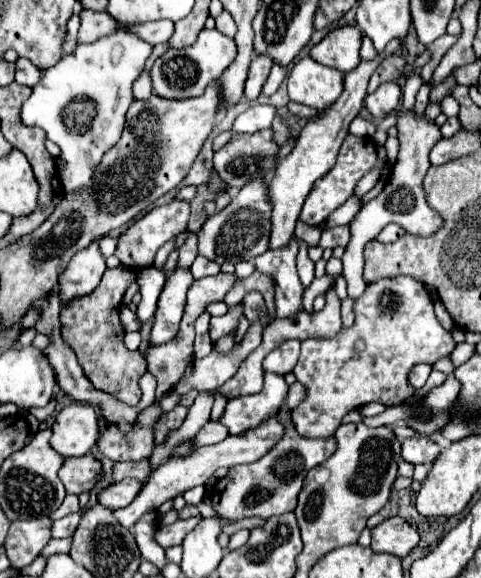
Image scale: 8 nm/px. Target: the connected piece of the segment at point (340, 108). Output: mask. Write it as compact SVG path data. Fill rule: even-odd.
M392 40L386 46L386 52L378 54L372 62L360 62L358 68L348 72L346 78L344 78L344 92L342 92L342 96L320 118L308 122L302 128L302 132L300 132L292 152L276 168L276 176L270 182L270 198L272 198L272 204L274 204L270 248L282 248L282 246L286 246L292 240L294 226L296 226L296 220L300 216L302 204L304 204L310 188L314 186L314 182L318 178L322 178L326 172L330 172L330 168L334 166L338 150L342 146L342 140L348 136L348 126L358 116L358 112L362 108L362 100L366 98L366 86L368 86L368 80L370 80L372 72L378 68L382 58L398 52L398 50L400 50L398 42Z

